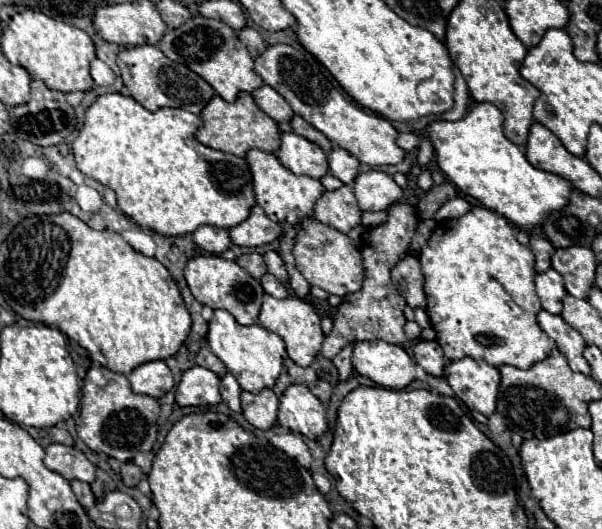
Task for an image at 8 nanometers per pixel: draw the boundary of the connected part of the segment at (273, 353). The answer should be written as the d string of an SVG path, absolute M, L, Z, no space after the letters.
M215 310L209 322L207 342L211 352L227 366L243 390L257 394L263 388L273 388L285 358L285 342L275 332L269 332L259 324L241 326L227 310Z

